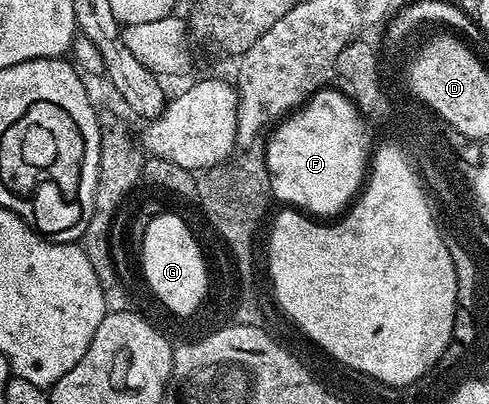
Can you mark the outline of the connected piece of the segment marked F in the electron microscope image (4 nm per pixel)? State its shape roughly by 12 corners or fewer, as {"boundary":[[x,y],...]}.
{"boundary":[[343,91],[312,93],[266,140],[273,196],[343,213],[370,164]]}

